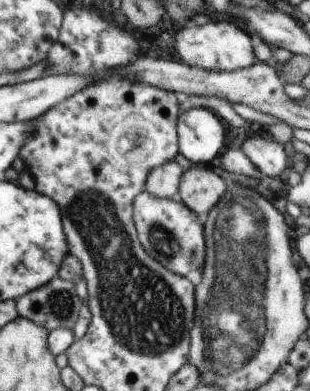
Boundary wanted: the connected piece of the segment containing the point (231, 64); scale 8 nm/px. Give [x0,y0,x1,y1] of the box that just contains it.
[173,21,257,74]

